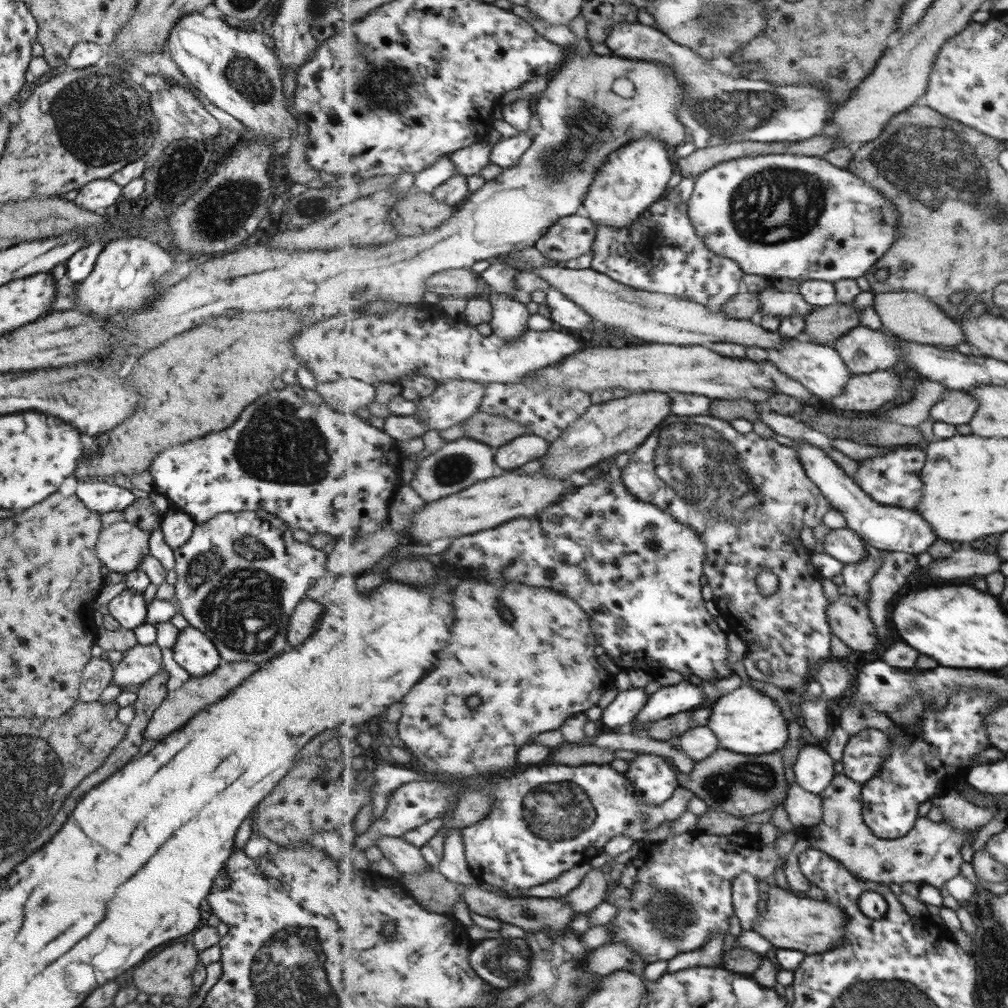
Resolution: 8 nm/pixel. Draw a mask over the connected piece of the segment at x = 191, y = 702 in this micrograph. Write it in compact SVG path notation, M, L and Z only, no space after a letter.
M221 661L213 672L199 677L190 677L175 690L168 691L165 698L159 703L159 706L152 712L144 730L144 739L147 740L149 738L154 743L164 739L171 732L185 725L200 710L206 709L210 704L225 697L231 689L241 684L241 682L259 667L260 665L245 661Z

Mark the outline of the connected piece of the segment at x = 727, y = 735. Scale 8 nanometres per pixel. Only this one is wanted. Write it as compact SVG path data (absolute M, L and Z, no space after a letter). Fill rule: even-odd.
M743 660L732 665L733 672L741 678L741 686L737 690L723 695L711 707L713 709L708 727L713 730L720 740L722 748L741 754L774 753L789 740L789 726L781 708L775 700L766 696L748 683L749 676Z

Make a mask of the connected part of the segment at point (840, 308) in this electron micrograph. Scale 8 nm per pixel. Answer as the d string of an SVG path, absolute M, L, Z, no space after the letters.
M837 303L819 307L815 314L806 316L804 333L821 345L832 346L847 335L853 328L859 327L865 310L857 310L851 304Z

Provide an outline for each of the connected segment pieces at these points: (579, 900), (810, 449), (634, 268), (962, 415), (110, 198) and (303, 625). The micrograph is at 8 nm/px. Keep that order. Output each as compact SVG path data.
M594 869L585 876L581 884L572 890L564 899L573 905L576 916L579 913L595 910L601 902L606 900L609 878L600 869Z
M795 439L799 458L805 466L805 471L811 480L818 483L818 488L831 502L833 508L839 509L845 515L848 527L853 529L869 545L880 551L908 552L911 554L923 554L929 547L937 542L937 536L931 528L931 524L923 518L919 511L907 510L895 506L885 506L877 500L873 500L855 481L845 474L845 470L837 466L823 449L816 448L807 442Z
M679 199L659 200L651 206L649 212L638 218L630 227L617 228L597 223L597 236L593 245L591 268L606 274L627 286L649 292L673 294L683 300L703 304L712 309L726 305L733 297L744 291L743 277L746 275L738 262L733 258L719 255L703 242L698 230L690 218L687 202Z
M947 391L943 398L931 406L931 419L935 421L945 421L949 424L959 426L959 424L970 424L979 410L980 402L963 391Z
M97 179L80 187L72 201L80 209L103 214L113 208L115 200L121 196L120 190L112 180Z
M303 598L295 609L291 618L289 618L289 626L287 626L287 642L291 646L301 644L313 630L317 624L319 614L323 612L321 608L323 604L313 602L311 599Z

